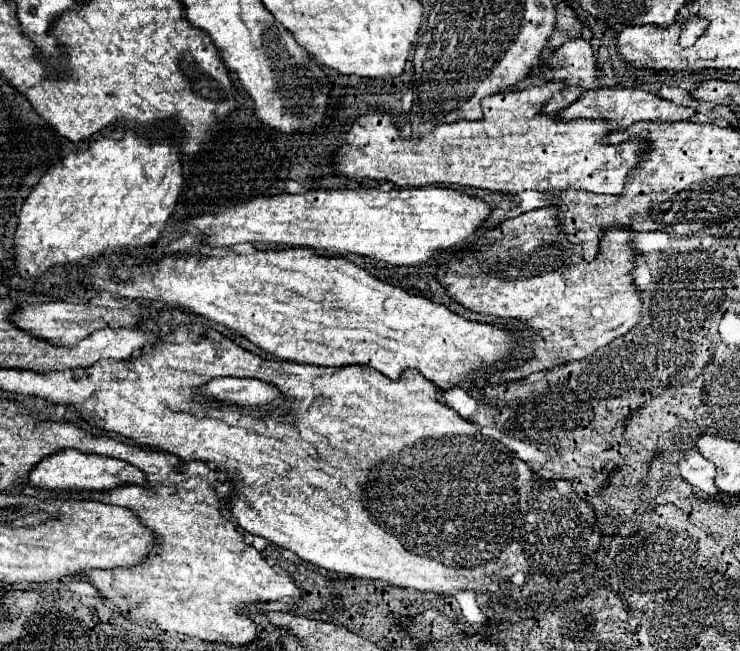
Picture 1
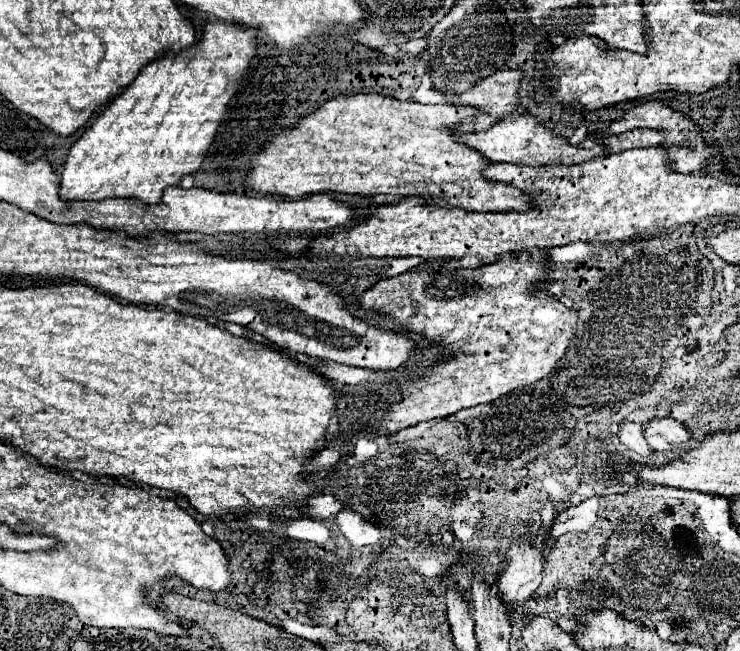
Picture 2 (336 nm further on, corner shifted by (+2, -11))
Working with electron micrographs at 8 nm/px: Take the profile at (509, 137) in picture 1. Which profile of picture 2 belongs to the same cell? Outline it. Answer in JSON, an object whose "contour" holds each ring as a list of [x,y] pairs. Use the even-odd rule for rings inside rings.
{"contour":[[[354,94],[354,96],[340,96],[334,100],[328,100],[324,106],[320,106],[314,114],[310,114],[308,118],[304,118],[300,124],[296,124],[296,128],[274,136],[266,148],[258,154],[258,158],[252,162],[252,172],[248,176],[248,186],[254,188],[256,192],[262,194],[280,194],[280,196],[288,196],[288,198],[302,198],[308,194],[318,194],[318,192],[344,192],[344,194],[362,194],[362,196],[376,196],[376,194],[398,194],[398,196],[424,196],[424,198],[432,198],[442,206],[460,206],[466,210],[474,210],[474,212],[528,212],[530,208],[534,208],[534,198],[532,194],[514,188],[512,184],[502,184],[502,182],[492,182],[484,178],[484,168],[488,168],[488,160],[484,160],[484,156],[480,156],[478,150],[468,148],[466,144],[454,140],[454,126],[464,122],[464,120],[474,120],[480,112],[472,106],[450,106],[450,104],[418,104],[418,102],[402,102],[390,96],[382,96],[382,94]]]}

